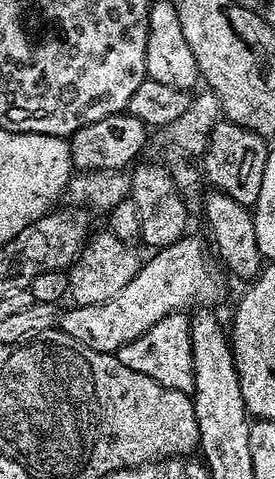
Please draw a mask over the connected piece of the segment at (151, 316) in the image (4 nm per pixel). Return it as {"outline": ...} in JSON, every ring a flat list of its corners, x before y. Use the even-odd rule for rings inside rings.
{"outline":[[185,237,169,247,159,248,153,255,156,255,153,259,145,258,141,262,134,281,130,281,122,293,110,297,110,301,102,301,98,305,69,306,69,311,59,316,59,330,64,330,63,334,71,342,86,345,86,349,116,353,127,343,141,339,151,327,162,321,162,317,176,311,187,312,188,307,197,306,196,302,200,302,200,305,216,305,212,303,223,297,221,268,212,267,202,240]]}

